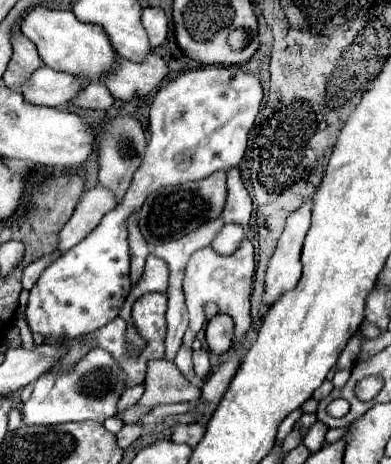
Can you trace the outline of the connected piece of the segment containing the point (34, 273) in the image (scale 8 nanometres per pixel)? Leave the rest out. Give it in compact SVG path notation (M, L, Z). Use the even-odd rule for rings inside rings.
M52 252L52 254L48 254L48 256L38 258L38 260L36 260L36 262L32 262L28 268L24 268L22 286L24 286L26 290L30 290L30 288L36 284L36 280L40 278L40 274L46 270L46 266L48 266L48 264L52 264L52 262L54 262L58 256L60 256L58 252Z

